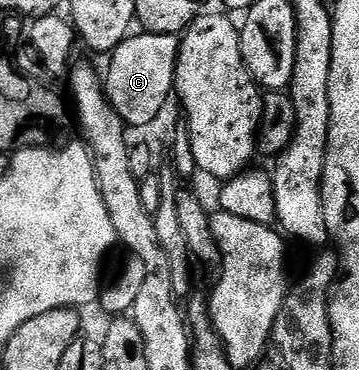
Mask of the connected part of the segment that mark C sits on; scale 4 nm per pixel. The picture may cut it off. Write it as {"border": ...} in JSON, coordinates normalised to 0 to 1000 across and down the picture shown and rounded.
{"border":[[[404,84],[362,92],[337,119],[301,151],[304,195],[290,195],[287,232],[292,262],[315,292],[331,305],[331,316],[348,332],[351,346],[415,343],[448,311],[471,257],[487,246],[487,197],[493,195],[493,146],[504,130],[501,103],[490,95],[457,95],[429,84]]]}

